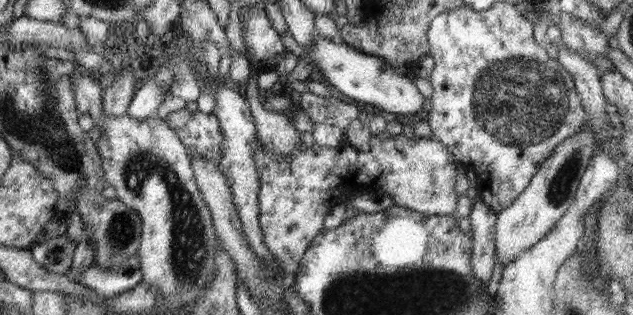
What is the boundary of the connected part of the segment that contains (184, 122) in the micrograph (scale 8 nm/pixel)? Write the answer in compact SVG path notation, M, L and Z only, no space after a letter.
M184 108L172 111L167 116L166 123L187 147L187 154L190 157L201 155L220 167L223 135L216 117L199 110L192 113Z

